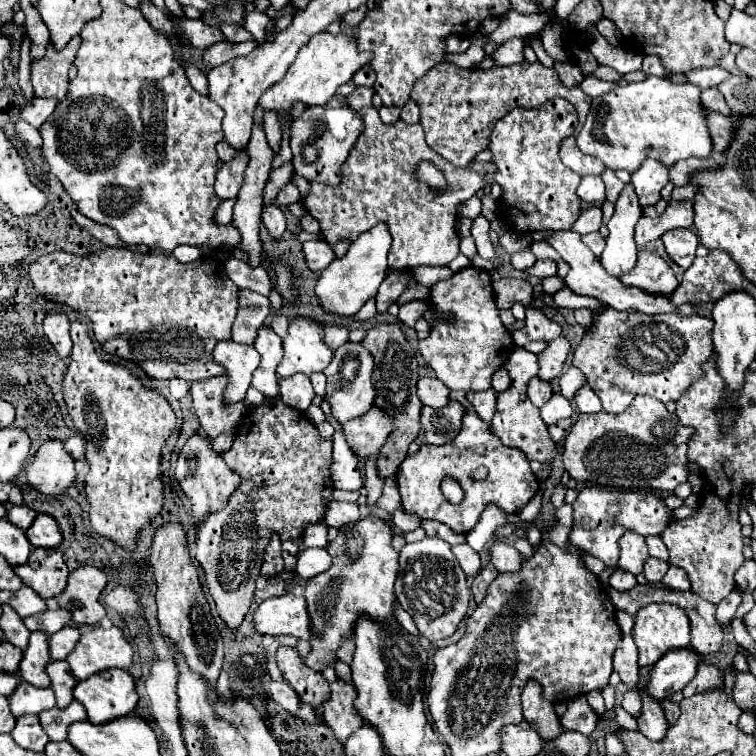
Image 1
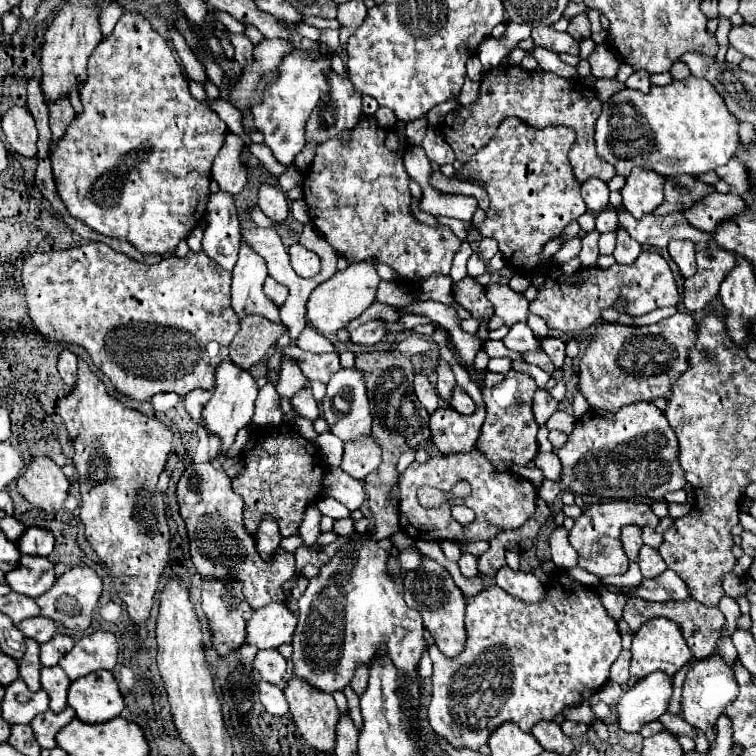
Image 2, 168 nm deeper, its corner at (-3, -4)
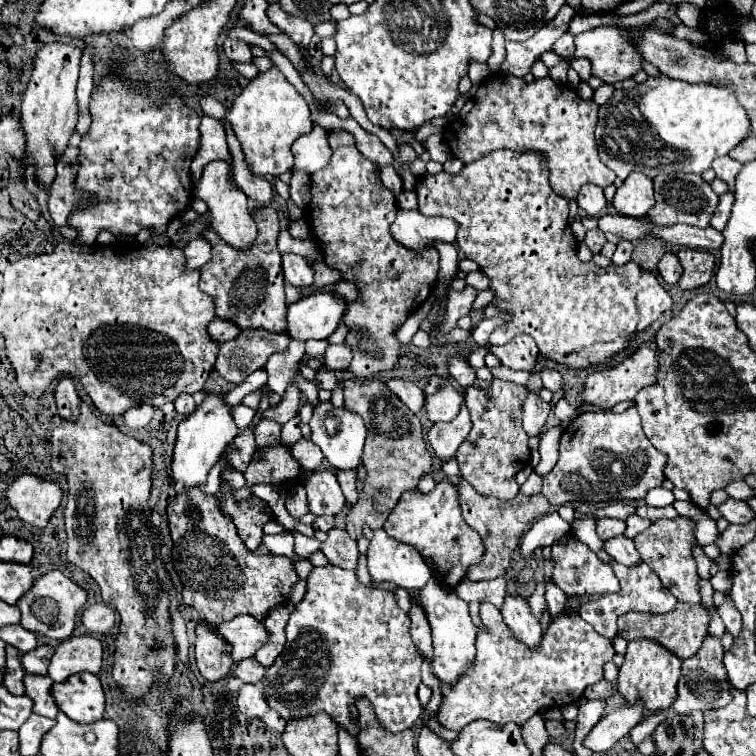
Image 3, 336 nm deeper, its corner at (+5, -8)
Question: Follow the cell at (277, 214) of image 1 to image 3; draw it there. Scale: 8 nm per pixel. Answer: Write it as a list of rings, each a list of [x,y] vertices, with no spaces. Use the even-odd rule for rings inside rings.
[[[227,127],[225,133],[227,133],[229,151],[233,155],[233,177],[235,177],[235,183],[259,207],[269,205],[271,199],[273,199],[273,185],[267,179],[263,179],[263,177],[255,177],[253,173],[247,173],[247,165],[243,165],[243,149],[239,149],[239,139],[235,137],[235,133],[231,133],[231,127]]]

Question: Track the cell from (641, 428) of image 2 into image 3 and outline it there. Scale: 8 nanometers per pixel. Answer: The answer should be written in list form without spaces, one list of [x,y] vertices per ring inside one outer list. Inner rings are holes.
[[[635,405],[627,407],[623,413],[585,411],[579,413],[563,431],[559,461],[543,477],[541,493],[551,505],[645,499],[651,489],[663,485],[665,463],[667,457],[647,441]]]

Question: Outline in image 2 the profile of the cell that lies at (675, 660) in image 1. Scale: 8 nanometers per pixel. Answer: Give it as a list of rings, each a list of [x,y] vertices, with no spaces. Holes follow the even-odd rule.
[[[651,673],[651,677],[643,677],[643,681],[637,681],[621,697],[621,701],[617,703],[617,723],[619,723],[619,729],[625,731],[625,733],[639,733],[645,723],[659,719],[667,711],[667,705],[669,705],[671,693],[673,693],[671,683],[673,683],[673,677],[667,677],[663,673]]]

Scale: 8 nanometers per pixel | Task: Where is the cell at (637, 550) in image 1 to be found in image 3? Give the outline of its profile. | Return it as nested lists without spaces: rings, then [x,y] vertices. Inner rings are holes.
[[[597,519],[597,535],[607,541],[611,537],[617,537],[617,535],[623,535],[625,533],[625,521],[621,519]]]

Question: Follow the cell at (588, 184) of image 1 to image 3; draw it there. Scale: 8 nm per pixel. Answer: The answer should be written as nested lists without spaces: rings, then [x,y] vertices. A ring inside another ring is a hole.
[[[583,185],[577,195],[577,205],[589,217],[601,215],[607,207],[607,201],[603,197],[603,189],[597,185]]]

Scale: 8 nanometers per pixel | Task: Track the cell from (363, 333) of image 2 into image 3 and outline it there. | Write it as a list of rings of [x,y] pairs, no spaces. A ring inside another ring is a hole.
[[[341,343],[341,345],[329,345],[325,351],[325,361],[319,363],[319,361],[311,359],[309,367],[317,369],[319,365],[325,365],[325,367],[337,371],[337,369],[349,367],[349,363],[351,363],[351,349],[347,349],[347,343]]]

